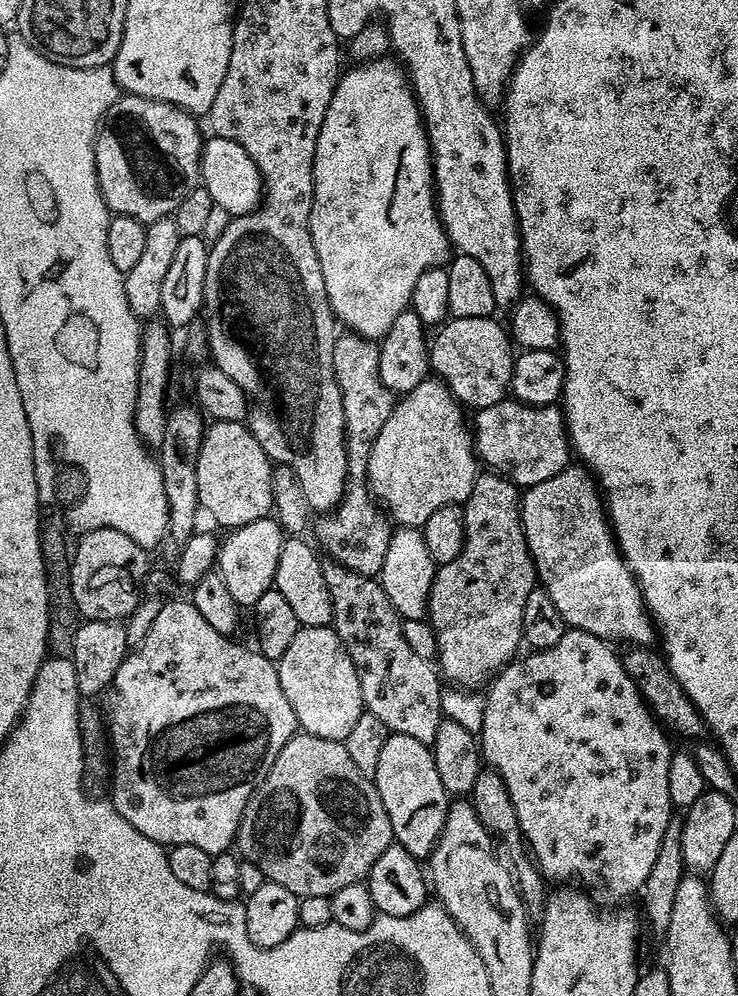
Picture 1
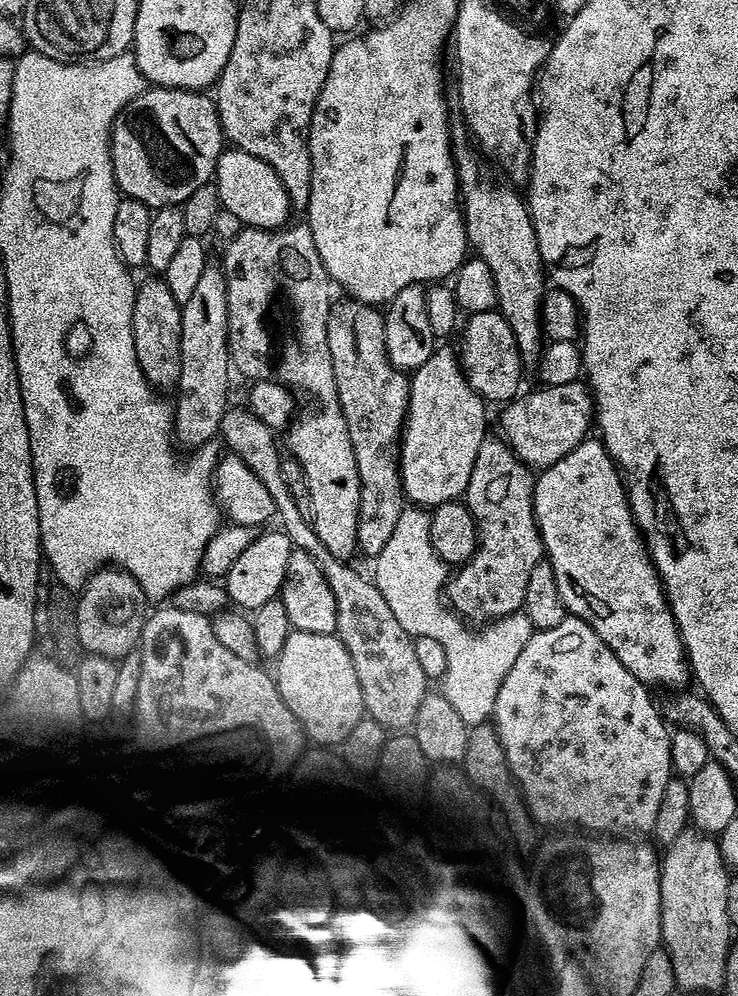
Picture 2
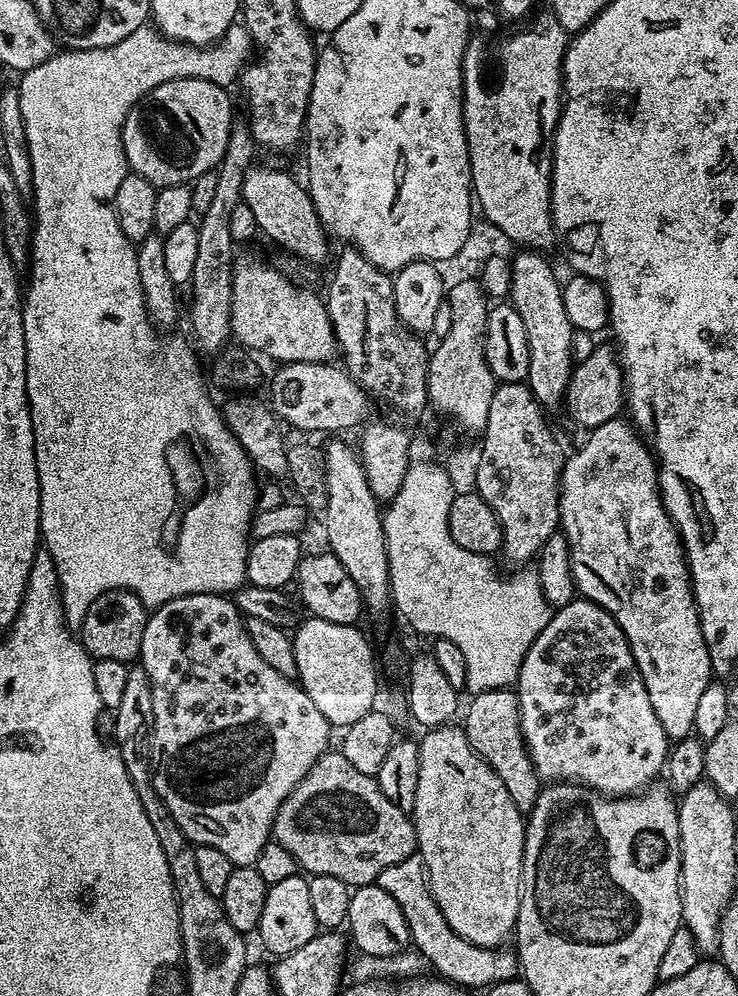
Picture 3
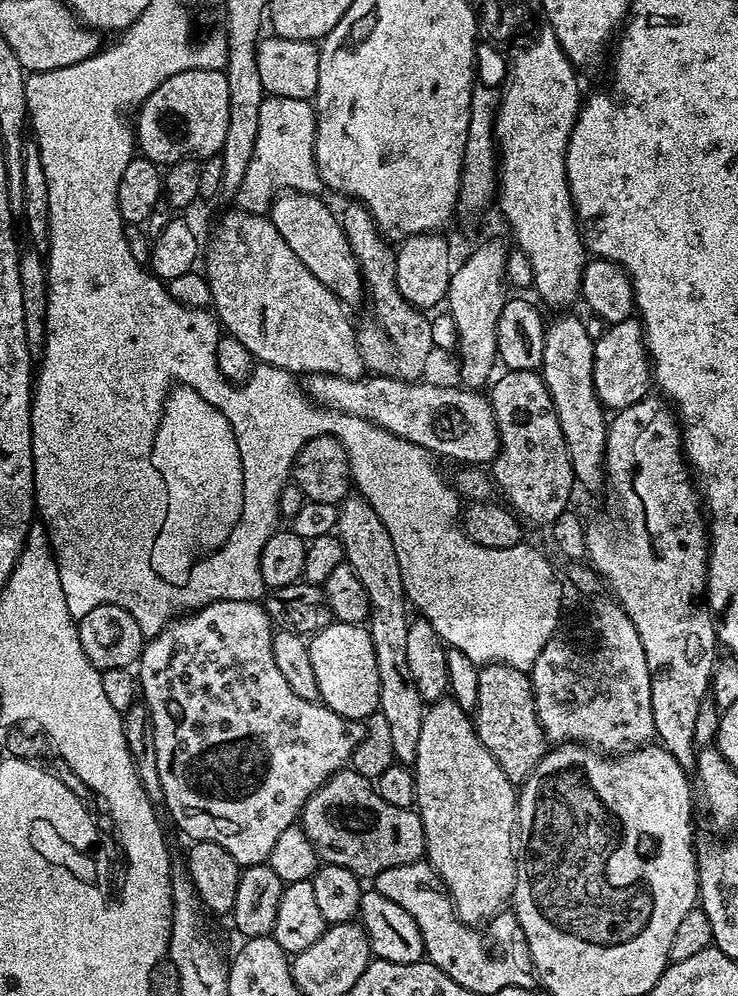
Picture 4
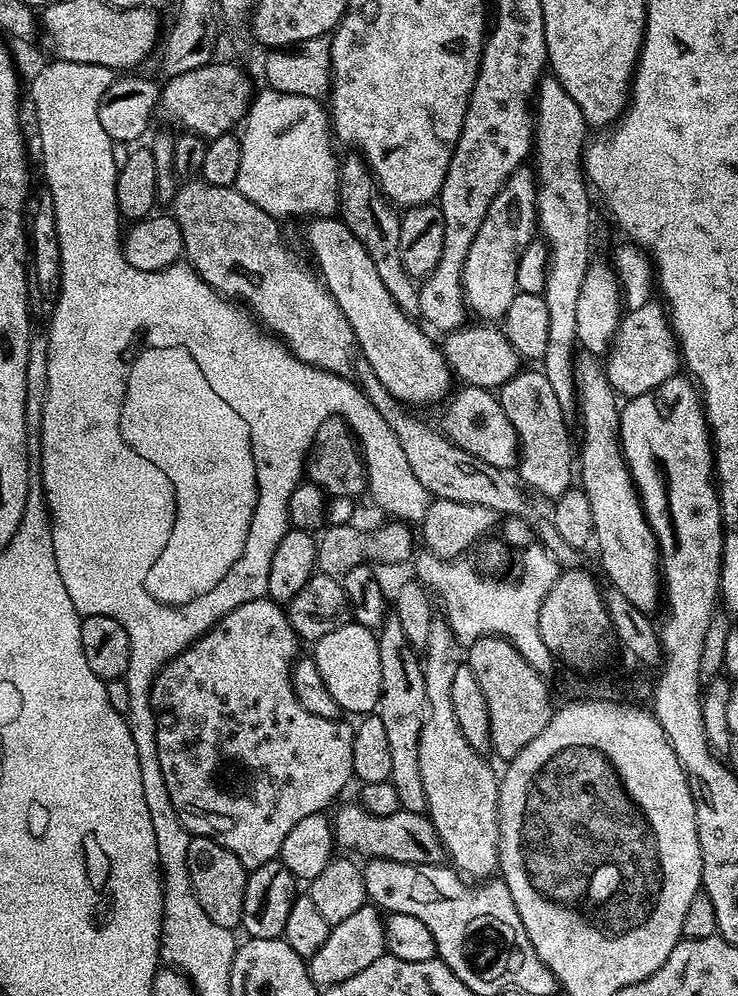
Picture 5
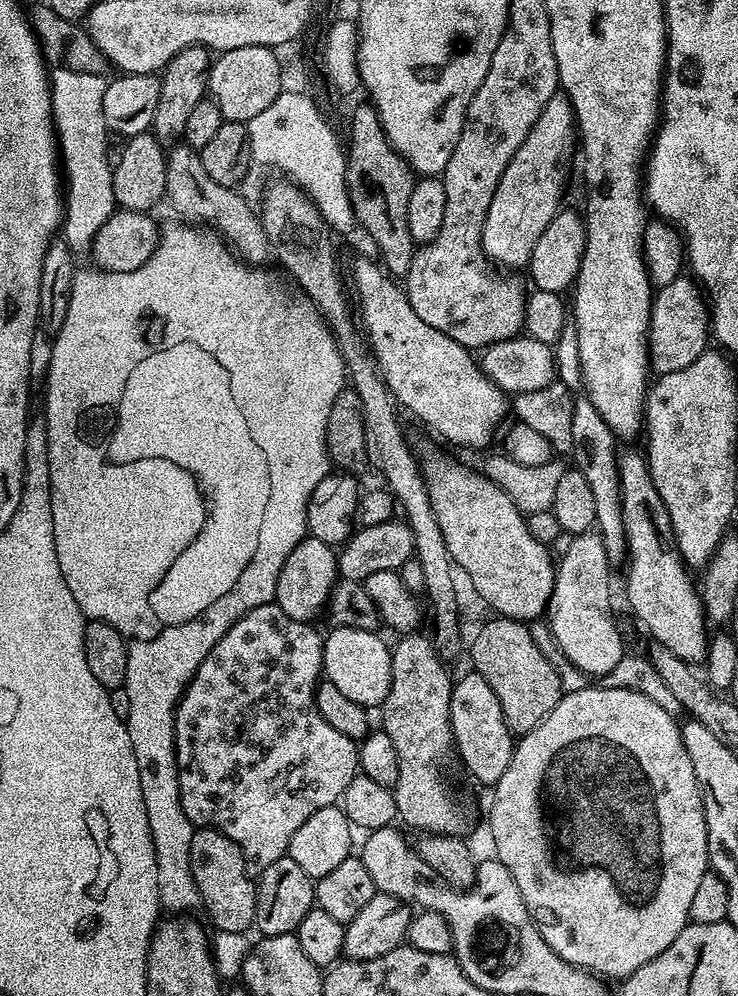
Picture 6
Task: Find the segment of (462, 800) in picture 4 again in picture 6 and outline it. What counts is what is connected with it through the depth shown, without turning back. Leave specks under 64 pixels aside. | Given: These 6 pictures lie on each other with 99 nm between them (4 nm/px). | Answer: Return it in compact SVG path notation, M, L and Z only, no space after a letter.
M291 181L267 185L260 201L258 212L269 249L280 260L285 270L301 287L335 334L336 345L345 367L350 386L362 402L366 454L373 471L385 478L387 491L391 492L397 505L404 508L403 519L409 525L415 544L414 556L420 561L425 579L426 597L432 602L432 632L430 639L436 647L436 655L445 662L453 662L460 656L460 604L456 601L456 580L452 577L454 565L448 554L446 538L434 518L430 498L426 490L422 468L406 442L398 420L398 408L383 377L376 367L376 360L363 333L358 329L349 299L340 284L340 272L336 266L332 234L314 201Z

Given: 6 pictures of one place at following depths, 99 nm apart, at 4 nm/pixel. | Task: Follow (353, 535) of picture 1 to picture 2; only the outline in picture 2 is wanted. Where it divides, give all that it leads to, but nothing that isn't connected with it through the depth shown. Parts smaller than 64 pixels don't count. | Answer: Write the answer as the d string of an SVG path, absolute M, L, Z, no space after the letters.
M344 298L341 304L340 301L333 303L326 322L326 343L330 345L330 362L334 370L338 402L346 418L346 430L350 434L350 442L354 446L354 462L358 462L360 517L356 546L361 553L365 552L368 558L375 558L378 554L382 554L382 546L390 542L390 534L394 534L394 526L398 526L398 518L402 518L406 507L398 449L400 434L404 430L404 419L408 416L410 380L386 354L384 314L375 304L363 304L361 300L351 298Z

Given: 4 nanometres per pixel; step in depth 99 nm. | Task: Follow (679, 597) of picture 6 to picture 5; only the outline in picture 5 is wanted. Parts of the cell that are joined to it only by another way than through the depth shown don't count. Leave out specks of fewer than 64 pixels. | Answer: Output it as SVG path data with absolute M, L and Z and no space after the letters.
M580 354L576 357L576 403L580 416L580 440L578 436L578 480L584 489L586 498L590 498L590 511L594 514L595 547L600 547L600 564L608 575L608 584L621 592L626 602L634 602L638 610L655 613L656 603L662 600L662 569L658 555L656 535L648 524L640 493L624 461L624 452L620 448L620 409L617 393L608 384L608 373L603 363L599 364L592 354Z

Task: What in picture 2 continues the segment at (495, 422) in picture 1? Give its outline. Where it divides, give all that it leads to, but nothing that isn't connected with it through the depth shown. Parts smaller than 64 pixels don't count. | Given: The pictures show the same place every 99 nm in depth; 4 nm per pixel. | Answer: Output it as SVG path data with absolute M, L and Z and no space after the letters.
M579 379L526 392L503 405L500 428L504 432L501 433L520 461L533 470L543 470L574 450L589 435L588 427L591 429L594 424L594 401L587 383Z

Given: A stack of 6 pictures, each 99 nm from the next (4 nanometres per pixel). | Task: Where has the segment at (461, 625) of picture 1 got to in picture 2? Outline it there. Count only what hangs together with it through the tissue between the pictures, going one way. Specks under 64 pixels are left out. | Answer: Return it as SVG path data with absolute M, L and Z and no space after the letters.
M486 438L482 446L478 446L478 458L474 458L474 470L470 470L470 482L462 500L472 512L479 540L473 556L449 575L446 585L447 603L459 612L465 621L488 622L523 609L530 574L534 566L538 566L538 562L546 556L540 530L536 525L535 486L536 476L533 469L518 459L507 440Z

